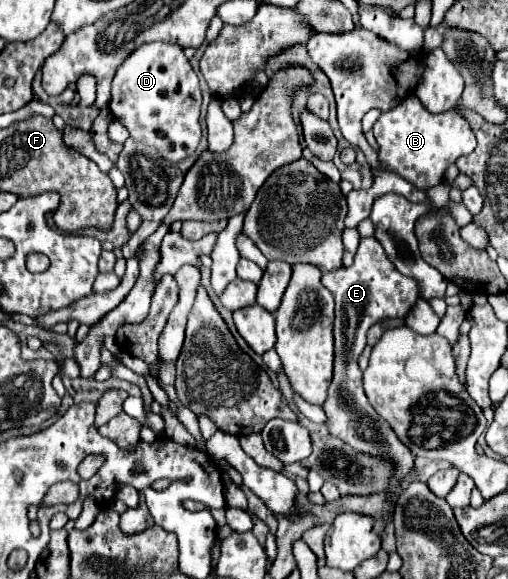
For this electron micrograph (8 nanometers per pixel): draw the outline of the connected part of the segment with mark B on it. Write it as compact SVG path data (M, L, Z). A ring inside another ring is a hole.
M410 95L410 97L406 97L404 101L400 101L394 109L390 109L390 111L386 111L386 113L382 113L380 117L378 117L378 121L374 123L374 137L376 137L376 141L378 141L378 161L380 161L380 169L374 169L374 171L380 171L380 173L396 173L396 175L400 175L400 177L404 177L406 181L410 181L412 185L416 185L420 191L428 191L430 187L434 187L434 185L440 185L442 181L444 181L444 173L446 173L446 169L458 159L458 157L462 157L462 155L468 155L468 153L472 153L474 151L474 147L476 147L476 137L474 137L474 131L470 129L470 125L468 125L468 121L462 117L462 113L458 113L460 109L458 107L454 107L454 109L450 109L450 111L444 111L444 113L438 113L438 115L430 115L424 107L422 107L422 103L418 101L418 97L416 95Z

